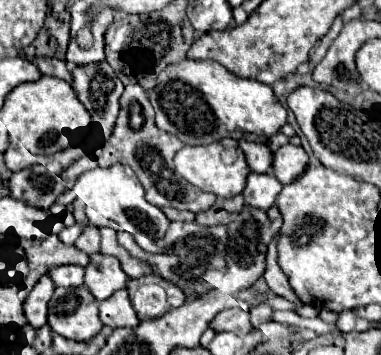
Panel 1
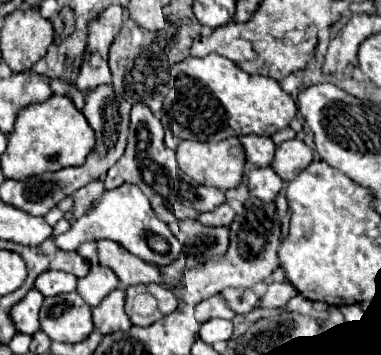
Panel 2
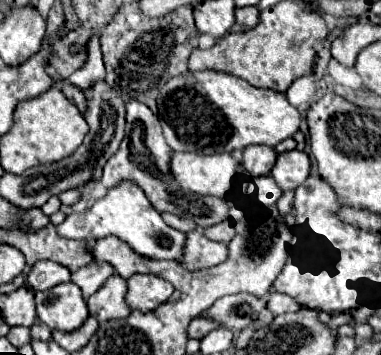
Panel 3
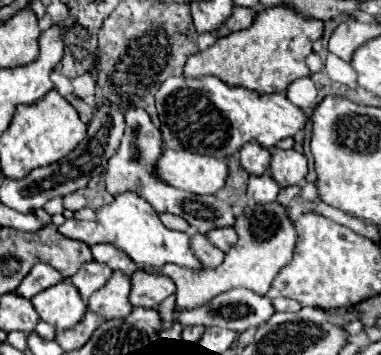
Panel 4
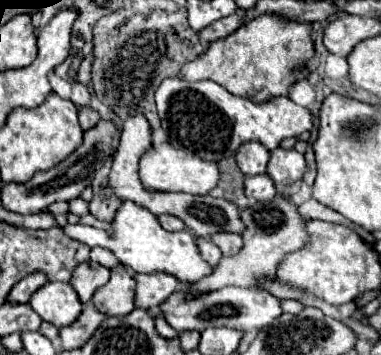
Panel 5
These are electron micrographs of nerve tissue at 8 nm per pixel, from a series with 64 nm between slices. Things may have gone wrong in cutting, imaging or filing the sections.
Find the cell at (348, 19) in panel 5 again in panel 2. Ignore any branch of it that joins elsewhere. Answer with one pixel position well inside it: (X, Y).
(343, 51)

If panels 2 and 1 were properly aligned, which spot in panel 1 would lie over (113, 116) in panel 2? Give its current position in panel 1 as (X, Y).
(103, 99)

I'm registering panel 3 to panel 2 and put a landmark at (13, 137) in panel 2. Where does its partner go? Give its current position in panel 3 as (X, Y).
(11, 126)

